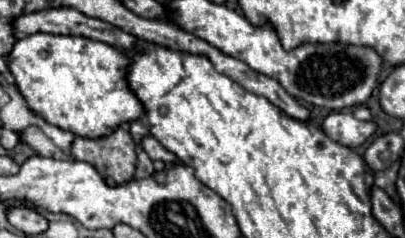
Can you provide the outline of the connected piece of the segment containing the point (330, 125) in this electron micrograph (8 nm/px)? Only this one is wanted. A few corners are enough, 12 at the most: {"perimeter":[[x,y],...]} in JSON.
{"perimeter":[[351,112],[323,120],[331,140],[357,148],[377,132],[377,122]]}

